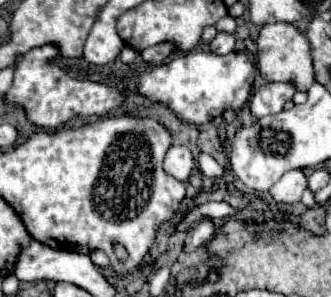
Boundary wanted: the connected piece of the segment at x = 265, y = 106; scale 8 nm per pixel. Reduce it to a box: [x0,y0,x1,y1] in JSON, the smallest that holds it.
[250,83,296,123]

